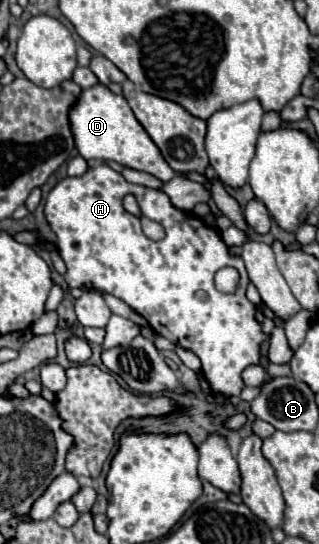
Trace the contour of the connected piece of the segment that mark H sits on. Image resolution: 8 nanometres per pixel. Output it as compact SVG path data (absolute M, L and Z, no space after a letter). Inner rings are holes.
M107 164L89 168L81 178L61 180L47 196L45 216L53 232L57 234L57 252L67 266L65 280L69 288L81 288L85 282L91 282L95 290L101 290L125 300L135 312L139 312L151 324L151 328L159 336L165 336L173 344L187 348L199 356L203 364L203 376L211 384L213 392L223 392L227 396L231 394L237 396L241 392L243 388L241 372L245 366L259 362L259 344L267 336L261 332L261 326L255 320L257 306L253 306L245 298L245 288L249 284L249 278L247 278L243 260L229 252L229 248L223 244L221 234L217 230L207 226L193 212L185 214L177 210L169 202L169 198L161 194L161 190L129 184L119 172L111 170ZM125 194L135 194L143 216L159 222L165 228L163 240L153 242L143 234L139 218L125 212L121 204ZM225 266L231 266L239 272L239 288L231 294L223 294L215 290L215 284L213 284L215 272Z

